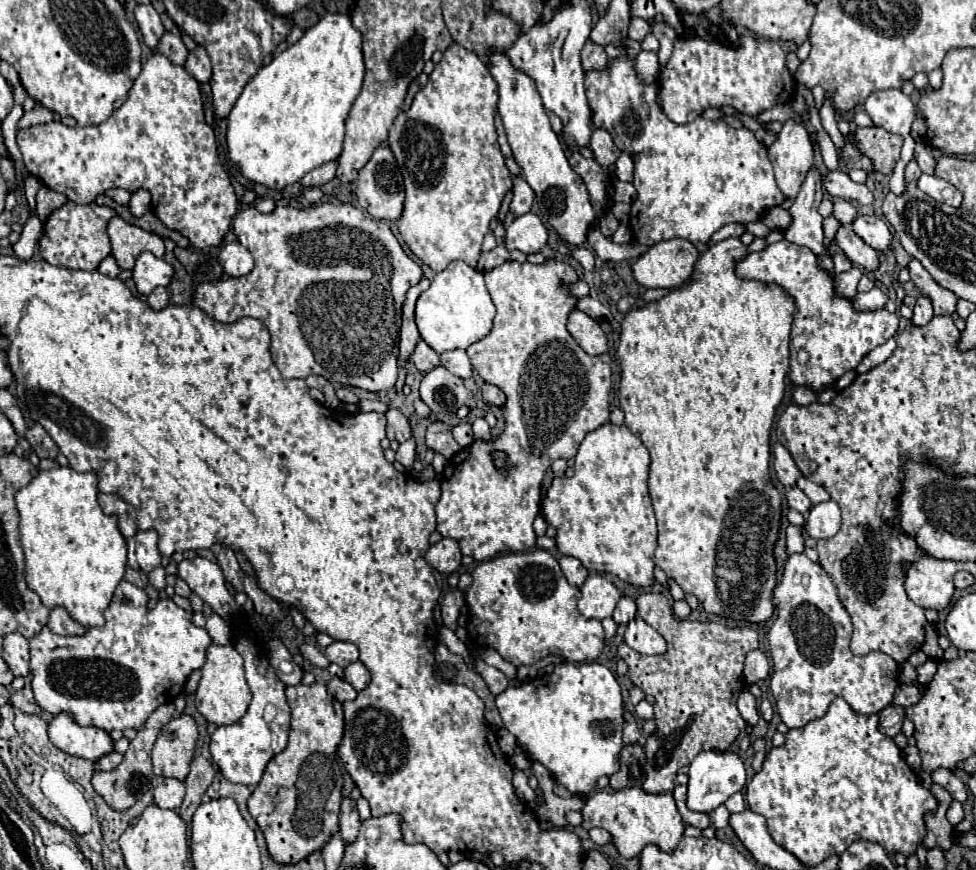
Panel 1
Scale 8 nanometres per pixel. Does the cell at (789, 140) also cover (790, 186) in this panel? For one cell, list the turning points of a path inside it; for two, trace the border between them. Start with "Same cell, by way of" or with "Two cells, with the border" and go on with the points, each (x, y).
Same cell, by way of (789, 161)

